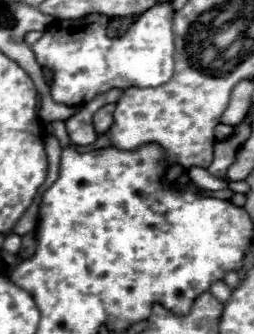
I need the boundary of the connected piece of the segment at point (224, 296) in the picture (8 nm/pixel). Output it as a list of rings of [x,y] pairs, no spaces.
[[[216,281],[216,283],[210,287],[210,293],[212,293],[218,301],[226,303],[226,301],[230,299],[230,295],[232,295],[232,289],[230,289],[224,281]]]

